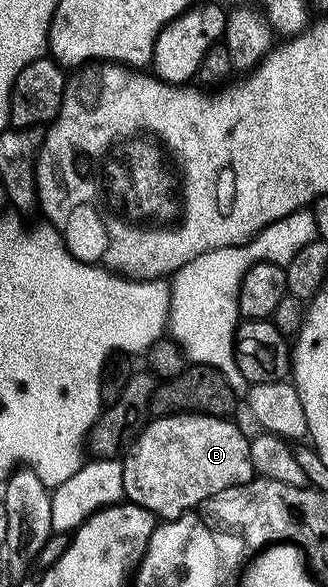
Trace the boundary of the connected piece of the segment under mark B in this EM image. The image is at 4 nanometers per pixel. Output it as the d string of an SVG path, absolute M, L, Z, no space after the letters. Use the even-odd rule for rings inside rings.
M167 414L164 416L154 417L153 422L149 422L141 430L141 435L133 442L133 454L129 454L123 458L121 467L123 468L123 492L125 498L136 504L147 508L158 519L168 520L178 518L183 514L188 514L194 508L200 507L202 502L206 502L211 496L216 494L224 495L233 486L246 486L247 483L253 481L255 475L253 473L253 465L251 464L251 452L249 451L249 438L239 427L229 418L216 418L210 414Z

